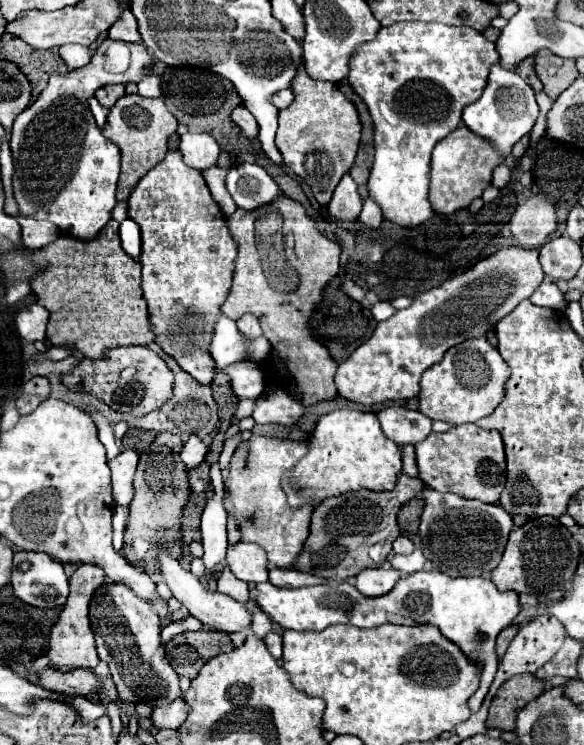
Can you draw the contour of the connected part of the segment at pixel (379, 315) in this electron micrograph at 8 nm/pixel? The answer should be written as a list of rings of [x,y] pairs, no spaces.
[[[380,300],[380,302],[376,302],[376,304],[372,304],[372,306],[370,306],[370,312],[372,312],[372,316],[380,322],[380,320],[390,318],[396,310],[394,310],[386,300]]]

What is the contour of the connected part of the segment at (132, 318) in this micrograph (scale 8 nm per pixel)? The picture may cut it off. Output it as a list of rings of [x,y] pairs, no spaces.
[[[110,220],[106,228],[94,240],[76,240],[70,236],[60,236],[58,240],[32,252],[32,260],[38,266],[38,272],[32,276],[32,292],[38,296],[38,304],[50,312],[46,340],[52,346],[62,346],[72,352],[72,356],[82,354],[84,358],[100,360],[106,350],[116,346],[146,346],[156,342],[152,332],[146,300],[142,298],[140,288],[140,264],[132,260],[120,246],[118,222]]]

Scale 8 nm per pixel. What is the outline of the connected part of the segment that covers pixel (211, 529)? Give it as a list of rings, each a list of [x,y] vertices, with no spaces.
[[[212,464],[210,468],[210,482],[214,488],[214,496],[206,502],[200,524],[202,546],[204,546],[202,560],[207,572],[215,571],[216,566],[225,561],[228,547],[226,527],[228,514],[222,504],[224,482],[218,464]]]

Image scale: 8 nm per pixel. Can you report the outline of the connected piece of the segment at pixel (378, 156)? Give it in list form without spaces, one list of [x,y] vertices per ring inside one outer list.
[[[396,22],[382,26],[374,40],[356,48],[350,56],[348,82],[364,100],[374,122],[374,162],[368,178],[368,192],[382,208],[386,220],[398,226],[420,226],[434,214],[428,200],[432,148],[460,126],[462,110],[480,96],[488,78],[488,64],[498,62],[494,42],[486,40],[472,26],[446,26],[426,22]]]

